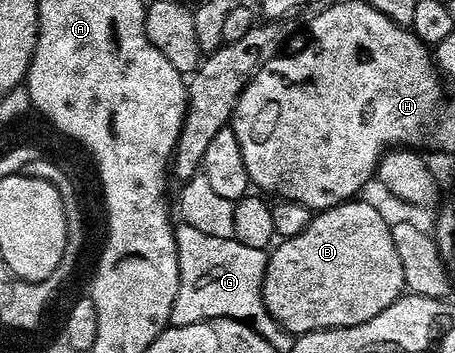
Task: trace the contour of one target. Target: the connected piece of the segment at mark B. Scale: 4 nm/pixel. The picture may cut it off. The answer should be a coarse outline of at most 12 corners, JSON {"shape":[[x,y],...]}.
{"shape":[[316,212],[268,252],[263,301],[294,337],[401,298],[390,220]]}

